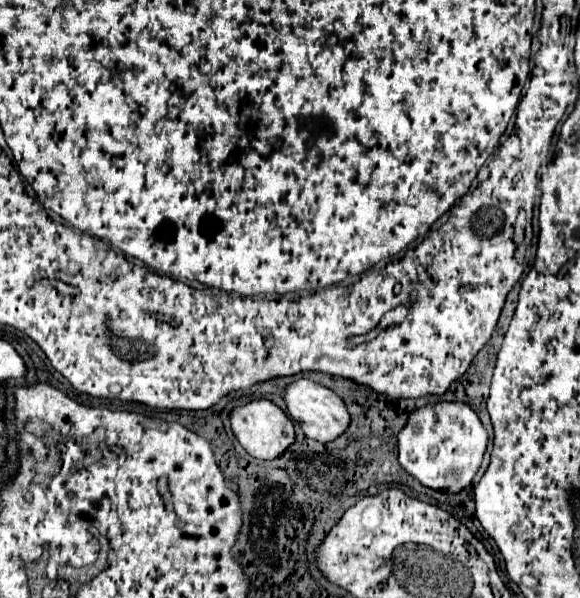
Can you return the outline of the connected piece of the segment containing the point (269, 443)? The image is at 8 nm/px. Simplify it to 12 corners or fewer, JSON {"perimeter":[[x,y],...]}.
{"perimeter":[[270,400],[230,414],[232,432],[258,460],[294,444],[292,420]]}

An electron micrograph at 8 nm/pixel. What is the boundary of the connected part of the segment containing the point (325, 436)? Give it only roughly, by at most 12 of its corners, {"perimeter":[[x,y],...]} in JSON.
{"perimeter":[[302,378],[286,386],[288,414],[312,440],[348,430],[342,398]]}

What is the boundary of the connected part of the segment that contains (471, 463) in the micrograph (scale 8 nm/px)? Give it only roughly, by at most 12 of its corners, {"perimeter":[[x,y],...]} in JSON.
{"perimeter":[[462,402],[414,410],[398,434],[400,466],[458,494],[488,434]]}

